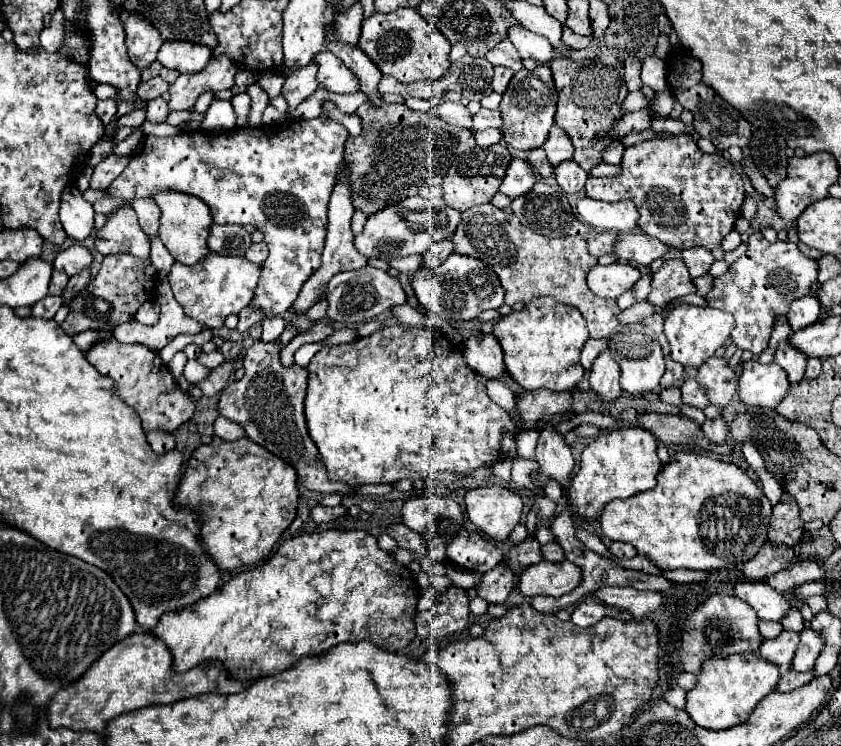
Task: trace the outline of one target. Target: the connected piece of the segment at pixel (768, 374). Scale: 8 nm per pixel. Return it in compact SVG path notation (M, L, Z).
M752 360L744 364L744 372L738 378L738 396L748 408L774 410L786 396L788 386L788 376L778 364L760 364L758 360Z

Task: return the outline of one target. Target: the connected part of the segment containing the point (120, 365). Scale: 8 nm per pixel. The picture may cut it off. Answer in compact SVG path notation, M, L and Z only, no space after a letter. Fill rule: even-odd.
M102 340L96 342L90 350L84 352L86 360L104 376L114 380L114 392L118 398L136 410L142 420L144 432L150 430L164 430L174 432L180 424L192 418L194 414L194 400L182 390L176 378L170 374L168 366L162 362L158 352L150 350L144 344L120 344L118 340Z

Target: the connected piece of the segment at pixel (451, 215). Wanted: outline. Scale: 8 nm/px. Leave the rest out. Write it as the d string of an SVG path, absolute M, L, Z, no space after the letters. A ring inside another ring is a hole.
M412 196L390 208L384 208L382 212L376 212L374 216L368 216L366 226L364 226L362 234L358 234L354 238L354 244L356 244L358 252L368 258L426 254L430 244L444 240L448 234L452 236L456 232L458 222L460 222L458 210L452 210L446 204L434 204L422 196Z

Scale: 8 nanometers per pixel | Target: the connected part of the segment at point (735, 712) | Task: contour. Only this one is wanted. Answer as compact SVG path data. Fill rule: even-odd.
M734 654L728 658L708 658L704 660L700 672L696 674L696 686L686 692L686 712L702 728L726 730L748 720L756 704L774 690L778 684L780 668L762 660L758 654Z

